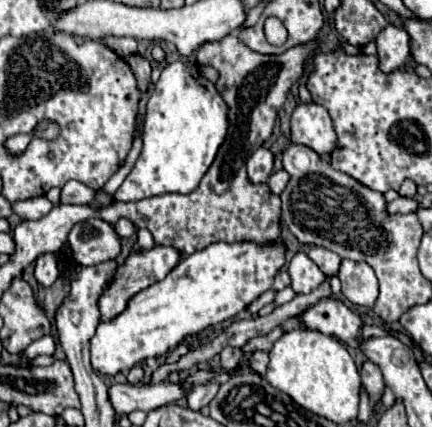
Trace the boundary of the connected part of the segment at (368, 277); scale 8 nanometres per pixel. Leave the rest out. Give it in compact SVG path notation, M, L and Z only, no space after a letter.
M344 260L338 272L338 278L342 282L342 294L358 304L372 308L378 298L378 280L374 270L366 262L354 262Z

